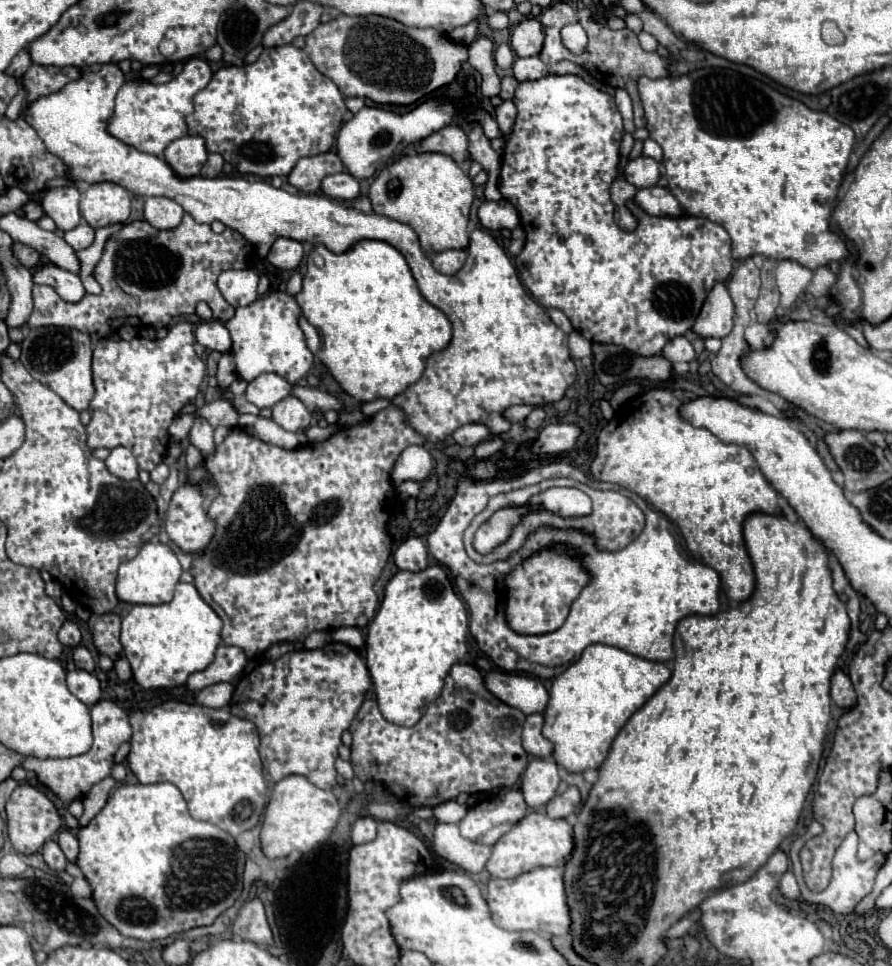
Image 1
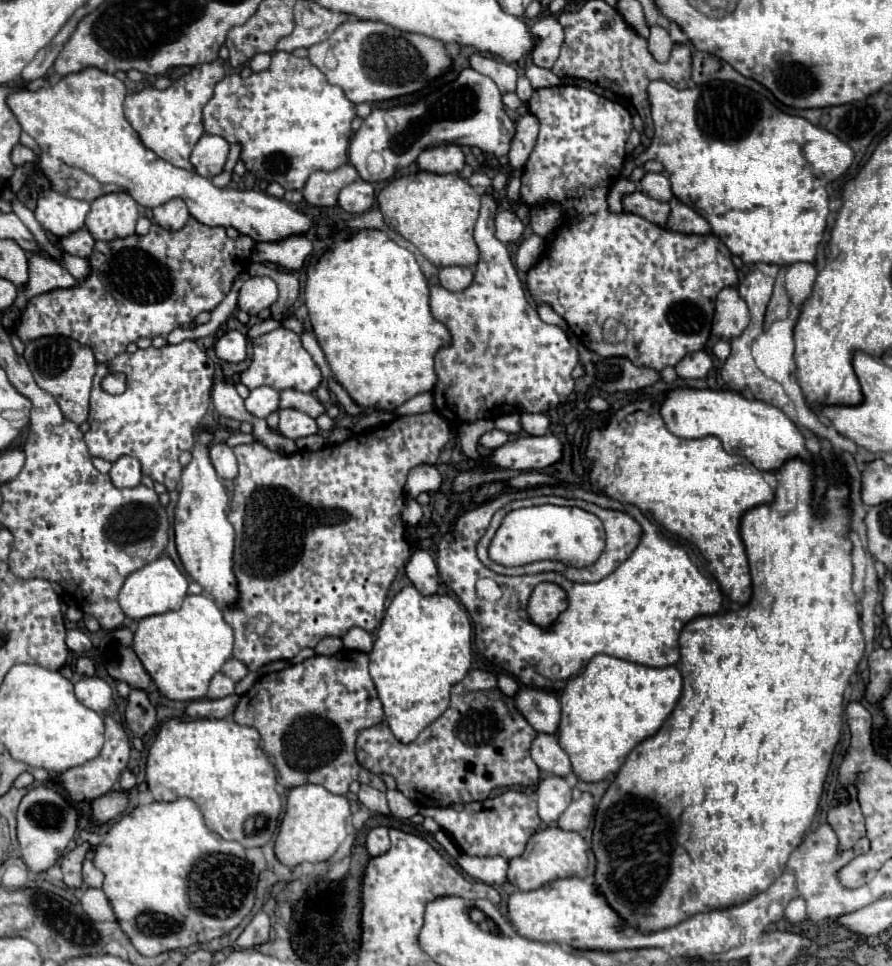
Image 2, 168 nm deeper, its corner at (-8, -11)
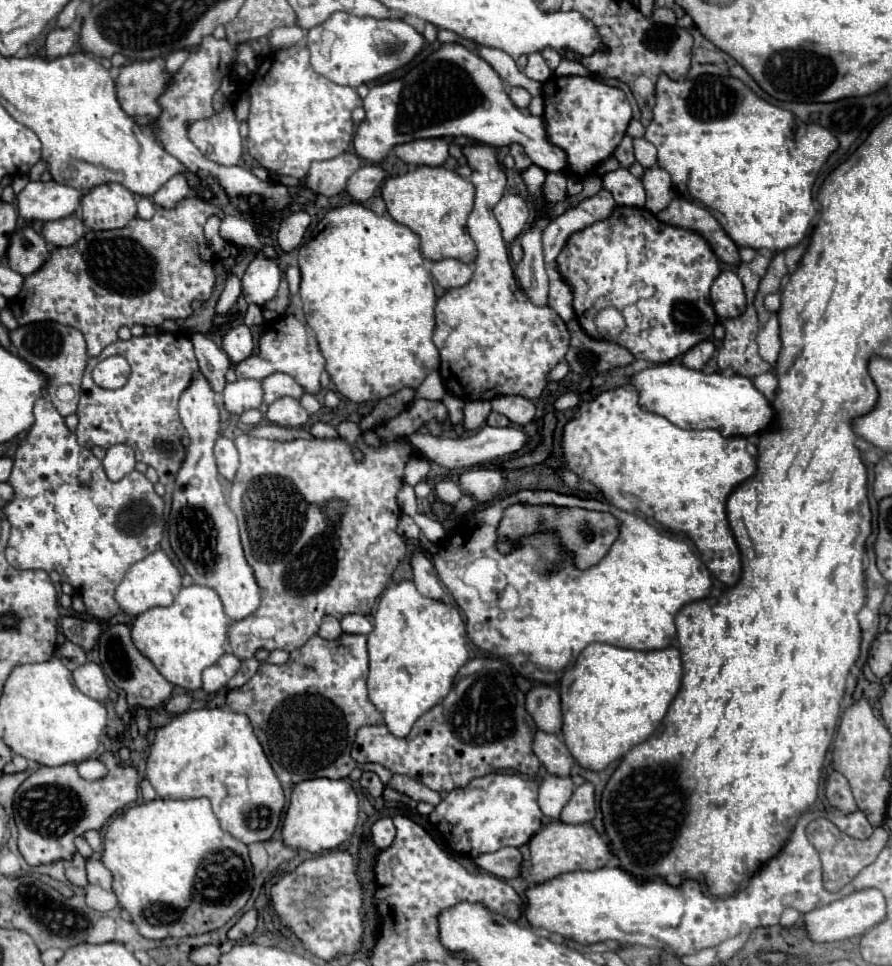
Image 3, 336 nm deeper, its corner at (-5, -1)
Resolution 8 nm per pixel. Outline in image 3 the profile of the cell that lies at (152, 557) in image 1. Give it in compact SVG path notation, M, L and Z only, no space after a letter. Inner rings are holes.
M155 550L153 554L149 554L147 558L139 560L137 564L133 564L129 568L123 582L115 590L115 600L119 602L119 606L123 608L125 614L139 616L149 608L171 606L173 598L177 596L179 590L181 590L181 574L179 574L179 570L173 566L173 562L165 556L163 550Z

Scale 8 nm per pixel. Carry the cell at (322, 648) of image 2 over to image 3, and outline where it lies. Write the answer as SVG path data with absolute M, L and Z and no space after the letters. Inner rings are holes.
M325 616L325 618L323 618L319 636L323 636L325 640L337 640L337 638L341 636L341 632L343 632L343 630L341 630L337 618L333 618L333 616Z

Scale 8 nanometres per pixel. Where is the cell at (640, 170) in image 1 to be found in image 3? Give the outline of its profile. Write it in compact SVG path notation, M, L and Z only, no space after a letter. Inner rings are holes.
M649 168L643 176L643 186L647 192L645 208L653 214L659 214L675 198L675 188L663 168Z

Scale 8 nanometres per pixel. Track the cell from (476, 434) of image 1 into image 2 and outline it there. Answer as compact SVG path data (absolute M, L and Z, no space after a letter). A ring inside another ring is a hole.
M490 430L490 432L486 432L480 440L478 440L478 444L480 446L484 446L484 448L488 448L488 450L496 450L496 448L500 448L500 446L504 446L508 442L508 434L506 432L502 432L502 430Z

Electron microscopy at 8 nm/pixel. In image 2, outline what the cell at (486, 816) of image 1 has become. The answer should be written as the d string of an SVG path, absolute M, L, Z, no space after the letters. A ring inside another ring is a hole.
M508 790L488 802L466 804L464 810L454 808L422 808L420 814L434 818L444 832L448 832L458 848L470 856L502 856L506 860L522 854L530 834L540 828L540 818L536 814L536 800L524 792Z

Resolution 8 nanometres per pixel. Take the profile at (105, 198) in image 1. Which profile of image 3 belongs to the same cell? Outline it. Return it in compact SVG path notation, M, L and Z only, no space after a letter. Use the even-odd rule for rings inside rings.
M121 184L91 188L81 200L81 210L83 222L90 230L123 228L137 216L135 196Z

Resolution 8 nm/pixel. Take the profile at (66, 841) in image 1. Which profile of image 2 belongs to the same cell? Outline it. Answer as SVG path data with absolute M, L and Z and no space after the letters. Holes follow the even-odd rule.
M86 858L84 864L82 864L82 876L84 876L84 882L88 886L92 886L92 888L100 888L102 886L104 874L98 868L94 868L94 864L92 864L90 858Z

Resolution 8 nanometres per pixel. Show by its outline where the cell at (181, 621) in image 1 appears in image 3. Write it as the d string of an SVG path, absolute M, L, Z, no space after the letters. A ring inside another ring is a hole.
M191 584L181 588L169 608L151 608L135 618L133 642L155 668L175 686L185 690L201 688L201 672L223 656L223 642L229 618L213 588Z

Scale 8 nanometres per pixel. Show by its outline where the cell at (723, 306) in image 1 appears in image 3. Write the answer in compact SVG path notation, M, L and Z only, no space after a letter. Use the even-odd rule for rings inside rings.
M723 270L711 286L711 302L719 318L735 318L743 314L745 294L739 276L731 270Z

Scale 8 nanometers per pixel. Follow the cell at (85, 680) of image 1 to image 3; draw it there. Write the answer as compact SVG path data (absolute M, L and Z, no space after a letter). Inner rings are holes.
M85 662L81 666L75 668L73 672L73 680L77 684L77 688L85 694L91 696L99 702L103 702L109 694L109 686L107 686L107 678L103 674L103 670L95 664L95 662Z

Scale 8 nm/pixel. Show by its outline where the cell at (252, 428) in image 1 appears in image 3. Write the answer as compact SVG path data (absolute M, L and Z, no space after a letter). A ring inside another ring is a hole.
M193 332L189 338L191 338L193 348L195 348L199 370L207 376L207 380L213 386L213 390L215 392L221 392L223 390L223 384L225 384L225 372L231 366L227 354L223 350L219 350L215 346L215 342L211 342L205 334Z

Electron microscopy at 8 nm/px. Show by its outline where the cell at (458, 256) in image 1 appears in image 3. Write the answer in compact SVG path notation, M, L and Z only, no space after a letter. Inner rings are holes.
M439 260L433 264L431 268L431 274L433 278L437 280L437 284L445 290L449 288L459 288L459 286L465 286L469 280L471 280L471 268L469 264L463 264L459 260Z

